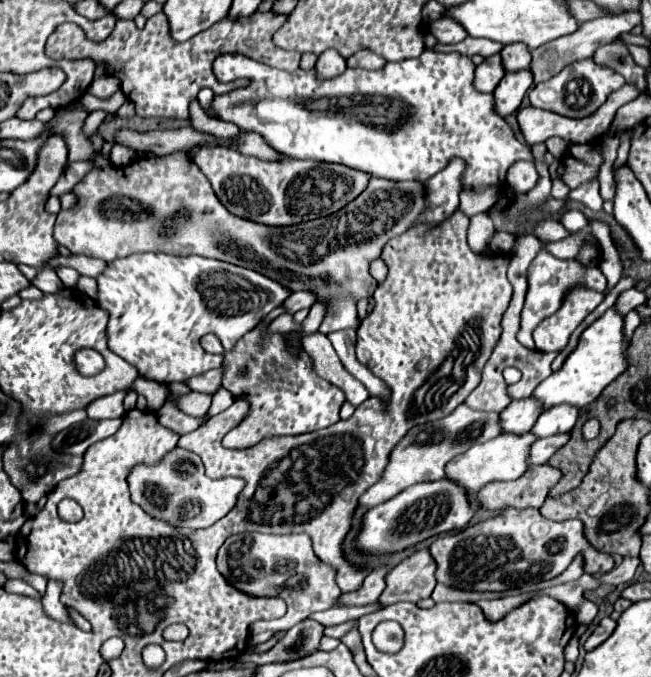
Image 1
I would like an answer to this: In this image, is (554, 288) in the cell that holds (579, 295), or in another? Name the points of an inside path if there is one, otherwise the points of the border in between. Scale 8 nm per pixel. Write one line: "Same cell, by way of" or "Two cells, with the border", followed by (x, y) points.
Two cells, with the border (535, 339), (535, 330), (538, 325), (558, 311), (558, 308), (562, 305), (563, 297), (575, 285), (586, 285), (588, 288), (605, 293)

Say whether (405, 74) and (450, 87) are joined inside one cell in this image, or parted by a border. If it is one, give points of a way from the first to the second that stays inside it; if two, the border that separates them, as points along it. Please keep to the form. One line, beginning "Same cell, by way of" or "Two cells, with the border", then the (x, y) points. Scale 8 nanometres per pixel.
Same cell, by way of (429, 88), (434, 93), (441, 86), (448, 80)

